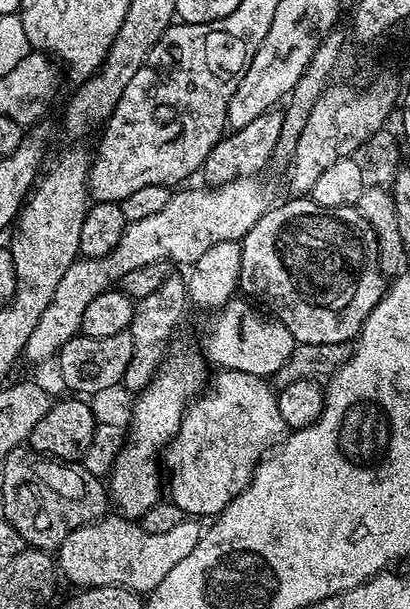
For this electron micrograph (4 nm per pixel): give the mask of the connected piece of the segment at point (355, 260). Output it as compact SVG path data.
M295 196L290 200L292 202L283 202L280 206L272 205L268 208L261 216L261 220L257 220L257 224L253 224L253 228L249 228L249 232L241 240L241 272L239 273L238 289L244 290L242 293L248 299L262 304L274 317L283 322L285 328L289 328L289 332L295 338L296 343L341 344L358 339L365 320L373 312L373 308L377 308L377 304L387 293L389 285L388 279L379 270L379 253L377 252L377 240L373 228L369 224L369 220L365 220L365 216L361 216L361 212L355 206L325 208L321 204L312 202L307 196Z

